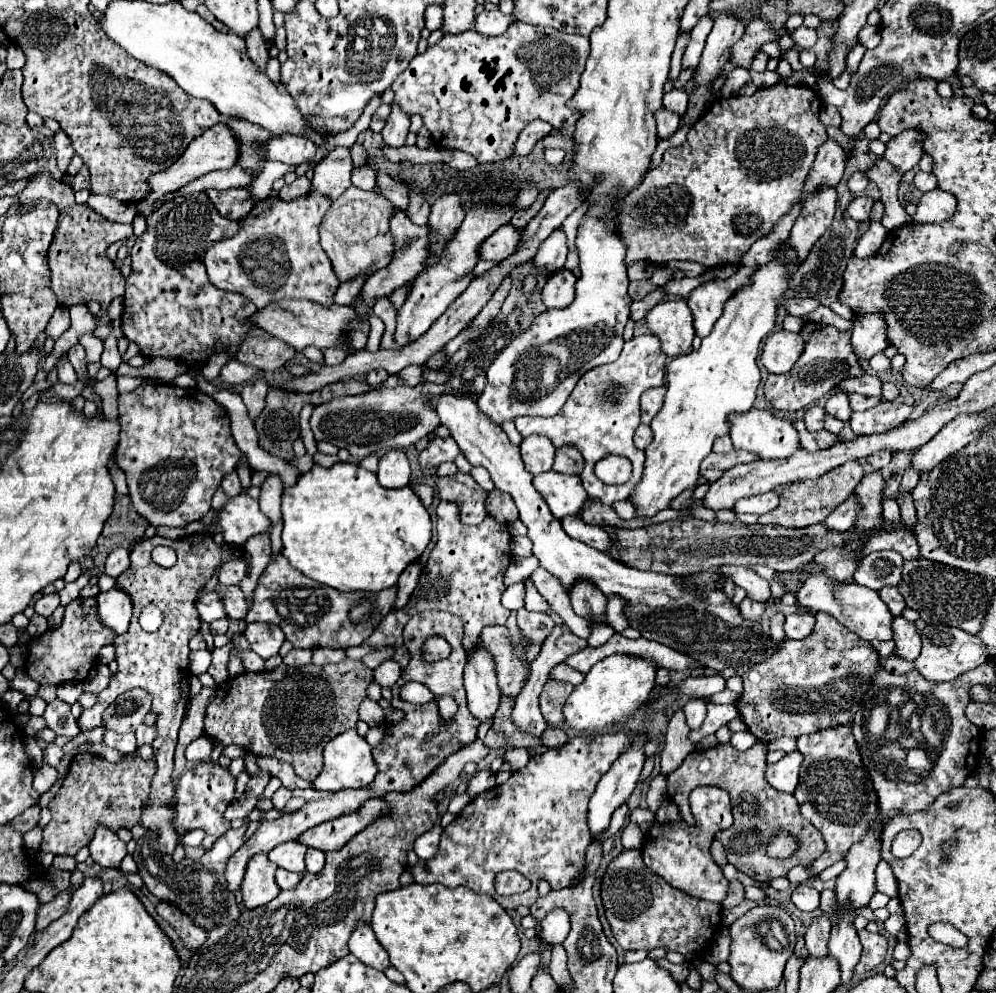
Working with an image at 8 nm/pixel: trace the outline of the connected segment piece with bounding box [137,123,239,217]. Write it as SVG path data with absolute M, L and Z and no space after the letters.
M217 123L217 125L209 127L201 137L197 137L197 139L193 139L189 143L187 151L169 169L161 171L161 173L155 173L153 177L149 177L149 193L141 201L137 201L139 215L149 217L153 213L153 205L157 201L161 201L169 193L179 191L181 187L185 187L187 183L191 183L193 179L197 179L197 177L201 177L201 175L205 175L209 171L215 171L215 169L229 169L229 167L233 167L235 161L237 161L237 151L239 151L237 141L235 141L231 129L227 129L227 125Z

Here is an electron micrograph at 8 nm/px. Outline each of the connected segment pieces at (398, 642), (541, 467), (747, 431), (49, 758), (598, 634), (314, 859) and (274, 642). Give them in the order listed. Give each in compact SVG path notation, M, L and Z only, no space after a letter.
M441 501L437 505L437 543L427 561L427 569L421 573L417 589L409 599L409 605L405 605L405 609L391 611L381 621L381 625L373 631L373 637L369 637L369 641L345 651L347 657L361 659L363 655L371 653L371 649L377 651L377 649L391 647L395 651L393 659L397 659L397 663L405 668L410 661L410 655L403 645L401 631L415 613L421 613L425 609L441 609L461 617L465 625L463 647L467 653L473 651L483 627L505 625L511 611L501 605L501 595L505 591L503 575L511 563L511 545L509 545L511 533L505 525L499 525L499 523L473 525L473 527L461 525L461 519L457 517L457 513L459 509L455 503Z
M531 435L531 437L525 437L519 447L521 447L521 457L525 461L525 469L531 475L541 475L553 469L555 447L549 439L541 435Z
M749 409L747 413L731 415L729 419L731 419L729 437L731 437L735 449L757 453L759 459L785 459L785 457L791 457L793 453L797 453L801 449L797 429L793 429L793 425L789 421L783 421L769 411Z
M49 743L47 745L47 749L43 751L43 761L47 763L47 765L51 765L51 767L57 767L59 763L61 763L61 759L63 759L63 751L61 751L61 747L57 747L55 743Z
M593 625L587 643L589 643L591 647L599 647L599 645L603 645L607 639L611 639L613 633L615 633L615 631L609 629L609 625Z
M307 849L305 863L307 863L307 873L319 873L325 863L325 853L319 849Z
M249 623L247 625L247 639L251 643L251 649L261 659L269 659L279 653L279 647L285 641L285 633L281 633L281 629L277 629L277 625Z

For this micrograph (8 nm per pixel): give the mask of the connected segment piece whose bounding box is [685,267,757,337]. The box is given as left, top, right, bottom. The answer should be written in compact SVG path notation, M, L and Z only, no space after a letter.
M741 267L729 279L707 281L687 295L685 301L693 313L693 325L695 325L695 333L699 337L705 337L711 333L713 323L721 317L723 303L731 297L731 293L735 289L739 289L741 285L745 285L749 281L749 275L755 269L757 267Z

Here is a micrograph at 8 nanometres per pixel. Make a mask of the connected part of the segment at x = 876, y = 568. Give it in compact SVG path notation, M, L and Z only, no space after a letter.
M897 551L869 553L857 563L857 573L853 573L859 585L879 591L885 585L897 585L901 581L903 557Z

